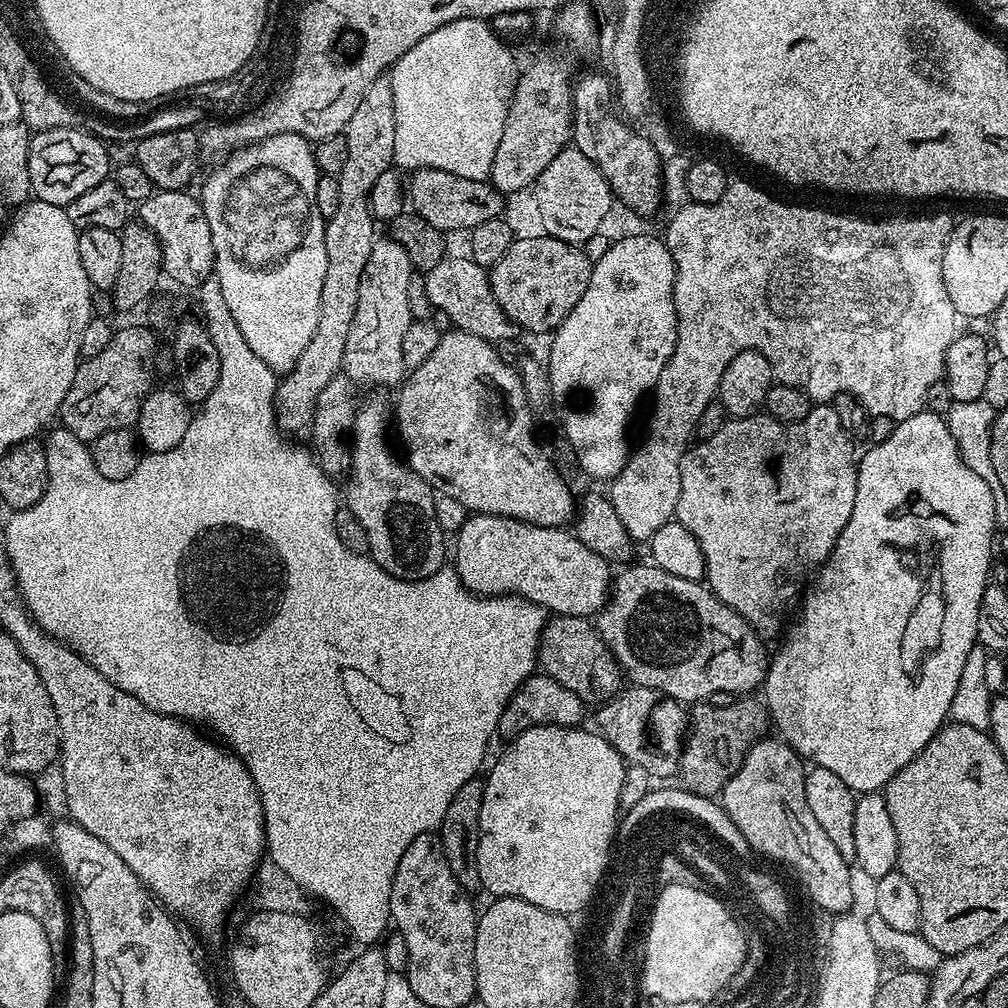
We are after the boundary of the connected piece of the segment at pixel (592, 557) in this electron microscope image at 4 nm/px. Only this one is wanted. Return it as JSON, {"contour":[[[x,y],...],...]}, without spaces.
{"contour":[[[469,515],[468,521],[455,533],[456,561],[454,567],[460,581],[478,596],[515,594],[558,616],[592,618],[608,603],[610,595],[610,564],[585,546],[577,535],[563,527],[547,528],[526,524],[505,516]]]}

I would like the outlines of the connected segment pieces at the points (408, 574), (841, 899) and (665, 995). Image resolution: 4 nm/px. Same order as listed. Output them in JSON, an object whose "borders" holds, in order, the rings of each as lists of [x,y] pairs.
{"borders":[[[[372,400],[369,404],[361,403],[357,407],[356,421],[350,437],[352,466],[343,481],[342,500],[352,511],[354,518],[362,522],[362,530],[366,530],[368,539],[368,552],[376,564],[398,580],[421,580],[445,567],[446,533],[438,526],[434,514],[434,489],[416,471],[409,468],[399,455],[396,457],[392,453],[392,448],[388,445],[388,428],[390,432],[389,405],[387,408],[382,401]]],[[[761,738],[753,744],[743,766],[733,774],[730,782],[726,782],[723,806],[735,817],[736,827],[746,833],[746,839],[752,840],[755,848],[772,856],[784,856],[784,861],[794,865],[803,880],[808,880],[807,888],[820,910],[831,914],[851,913],[853,869],[810,811],[804,789],[806,768],[802,757],[783,739],[768,739]]],[[[668,885],[651,905],[650,916],[656,921],[654,943],[642,944],[644,975],[642,972],[638,978],[639,991],[644,996],[653,996],[664,1004],[704,1004],[731,985],[734,974],[738,974],[746,958],[748,947],[736,932],[729,905],[719,895],[690,885]]]]}

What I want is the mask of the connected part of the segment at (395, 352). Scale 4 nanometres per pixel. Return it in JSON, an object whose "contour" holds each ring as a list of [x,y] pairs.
{"contour":[[[391,238],[377,239],[376,243],[372,245],[370,250],[370,258],[366,258],[366,270],[362,270],[362,282],[358,286],[358,306],[354,310],[354,322],[350,326],[350,338],[346,338],[346,350],[344,351],[344,362],[342,370],[352,381],[353,385],[361,386],[365,384],[368,388],[388,388],[399,385],[403,381],[406,375],[406,369],[404,366],[404,354],[402,350],[403,339],[406,338],[406,330],[414,322],[414,315],[412,316],[412,308],[408,305],[408,291],[412,288],[412,275],[414,275],[414,269],[412,267],[412,260],[406,254],[406,250],[401,244]]]}

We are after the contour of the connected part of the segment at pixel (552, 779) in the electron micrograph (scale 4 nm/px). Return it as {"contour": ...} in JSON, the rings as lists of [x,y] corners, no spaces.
{"contour":[[[553,724],[534,726],[520,733],[511,741],[512,744],[500,756],[500,761],[487,769],[488,776],[484,780],[484,797],[480,803],[480,837],[476,851],[476,865],[483,891],[489,892],[489,897],[499,898],[513,896],[522,898],[534,906],[542,906],[542,910],[550,910],[561,914],[573,914],[588,903],[593,903],[602,881],[610,868],[610,857],[614,852],[614,841],[617,839],[618,817],[621,815],[620,795],[624,792],[624,768],[626,761],[618,749],[599,731],[587,732],[587,727],[563,728]]]}

